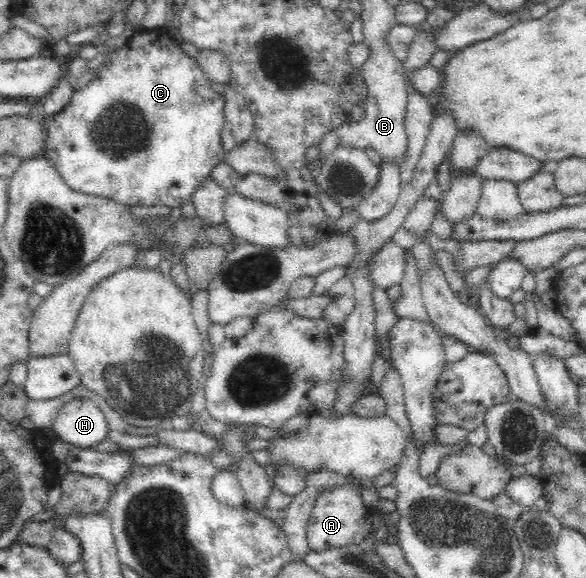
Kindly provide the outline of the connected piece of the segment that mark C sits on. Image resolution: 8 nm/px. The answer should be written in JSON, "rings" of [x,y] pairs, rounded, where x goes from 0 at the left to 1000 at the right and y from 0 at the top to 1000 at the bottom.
{"rings":[[[285,45],[268,50],[241,48],[232,52],[206,83],[184,93],[181,106],[162,125],[162,135],[148,149],[126,159],[121,178],[109,190],[84,199],[77,208],[72,220],[77,225],[75,273],[94,289],[113,320],[131,332],[159,339],[177,339],[225,362],[232,356],[246,358],[251,367],[268,363],[271,356],[316,358],[324,351],[324,343],[336,329],[336,322],[343,315],[350,315],[365,289],[377,280],[384,280],[386,266],[382,266],[375,235],[381,220],[387,220],[384,209],[384,163],[369,159],[365,149],[357,151],[355,133],[345,123],[334,102],[326,100],[309,80],[299,74]]]}

